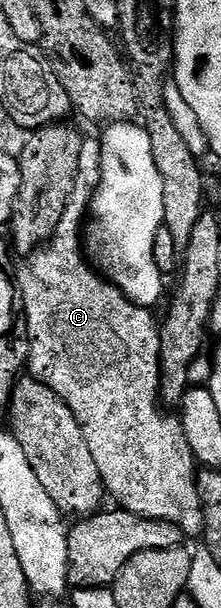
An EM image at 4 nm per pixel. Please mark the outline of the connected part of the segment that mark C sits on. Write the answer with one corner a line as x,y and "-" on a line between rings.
93,138
84,139
81,146
80,154
80,170
77,174
76,185
73,187
72,197
69,198
68,205
65,206
65,212
61,215
61,220
57,222
55,233
50,240
39,246
26,257
27,264
18,265
17,268
17,292
21,297
21,312
27,315
27,332
25,328
25,364
29,369
30,375
36,380
40,380
45,386
49,386
49,390
53,390
53,394
57,394
69,406
69,410
73,410
73,414
77,418
77,422
81,426
81,430
85,434
85,442
89,442
89,450
93,454
93,462
97,462
97,470
103,479
103,486
108,497
111,496
116,500
118,507
124,512
132,512
141,518
149,518
150,520
161,520
163,522
173,522
173,526
177,526
183,532
184,537
196,538
202,537
203,534
203,503
199,497
199,491
195,485
197,479
197,461
193,450
189,450
189,442
185,438
185,430
183,429
182,419
178,415
166,416
165,413
159,412
161,409
161,401
159,398
159,363
161,362
161,334
159,333
161,324
155,320
155,312
149,308
142,308
139,304
134,304
133,301
123,293
116,284
112,284
110,280
104,278
92,265
89,263
85,255
85,240
81,235
81,225
84,223
85,217
88,215
91,199
95,196
95,191
99,185
101,178
101,160
102,152
99,140

